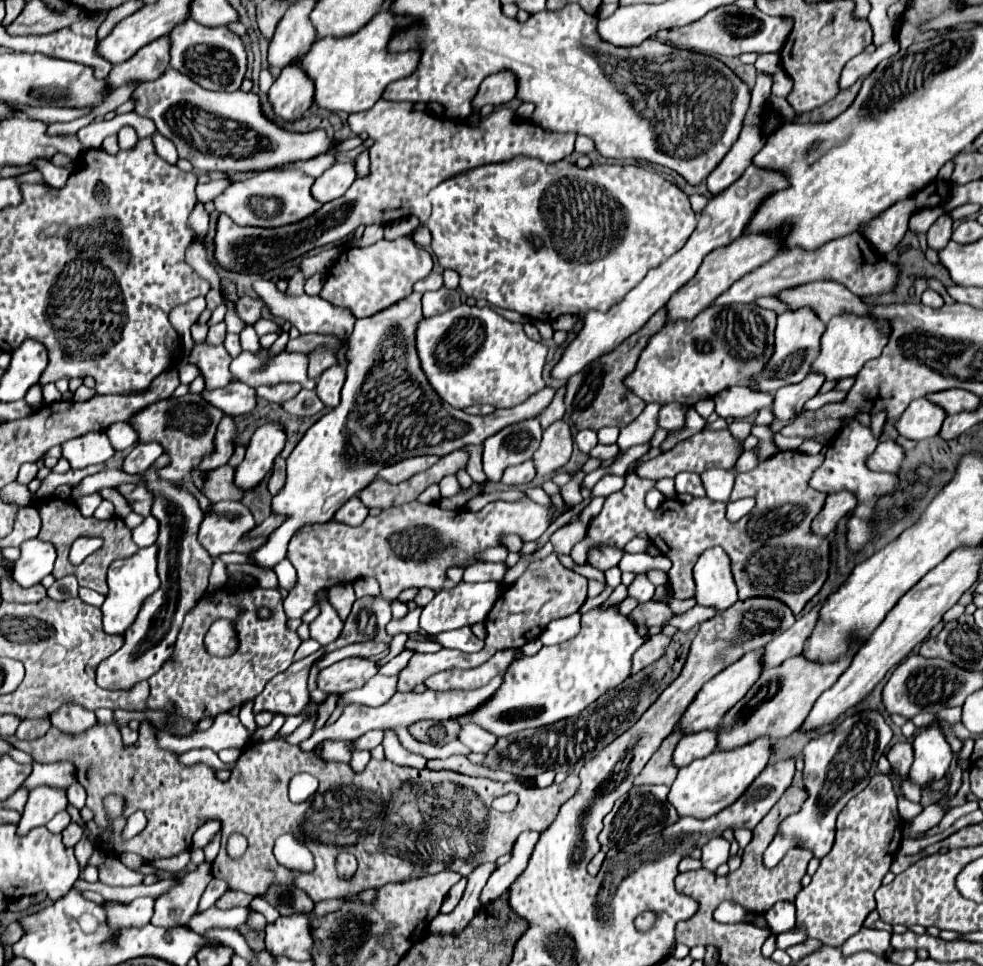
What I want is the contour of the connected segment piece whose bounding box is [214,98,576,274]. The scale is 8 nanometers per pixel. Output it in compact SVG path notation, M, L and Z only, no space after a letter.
M380 98L370 110L356 112L348 116L350 130L354 134L368 134L374 144L370 146L370 174L356 178L356 182L348 188L348 192L332 202L322 204L320 210L310 214L310 218L304 218L304 222L292 222L290 226L280 226L280 228L254 228L254 226L238 226L236 222L230 222L226 214L220 214L216 222L216 236L214 236L214 258L216 262L228 270L228 272L238 272L238 274L262 274L268 270L274 270L282 266L284 262L290 262L294 258L300 258L308 254L310 250L326 244L340 242L342 238L350 236L358 226L372 226L372 224L392 224L408 216L420 218L424 224L430 218L430 202L428 192L438 186L440 182L454 178L462 172L468 172L472 168L484 166L484 164L498 164L512 160L516 156L530 156L530 158L540 158L542 162L558 162L566 158L574 150L574 140L576 134L560 134L546 130L538 124L522 120L522 124L516 120L514 112L510 108L496 108L488 118L482 118L478 126L468 126L466 122L454 122L448 118L436 118L430 116L424 110L414 110L414 104L410 102L390 102Z

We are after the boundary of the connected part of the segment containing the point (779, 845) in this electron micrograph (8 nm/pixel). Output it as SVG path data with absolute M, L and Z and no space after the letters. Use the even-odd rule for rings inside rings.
M872 710L848 716L834 732L812 740L804 748L802 780L808 798L798 812L786 816L786 820L780 822L778 834L764 852L764 864L768 868L774 868L792 848L810 850L818 860L830 852L836 836L836 818L840 810L874 778L878 758L882 756L890 740L892 728L884 722L880 712Z

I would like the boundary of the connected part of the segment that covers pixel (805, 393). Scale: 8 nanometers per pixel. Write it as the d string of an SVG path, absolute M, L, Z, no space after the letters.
M808 374L802 382L798 384L790 384L790 386L784 386L782 390L778 390L774 394L774 404L772 404L772 412L774 412L774 418L776 420L792 420L800 410L802 406L818 394L820 386L824 384L826 378L822 378L822 374Z

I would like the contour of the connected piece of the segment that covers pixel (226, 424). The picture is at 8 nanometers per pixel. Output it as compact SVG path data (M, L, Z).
M224 416L222 422L218 424L218 432L216 432L216 450L212 456L204 458L200 468L192 472L192 478L194 478L194 484L202 490L202 474L206 470L212 470L212 468L218 468L218 466L224 466L230 460L230 456L234 454L234 442L236 442L236 436L238 436L238 426L236 426L236 420L234 416Z

